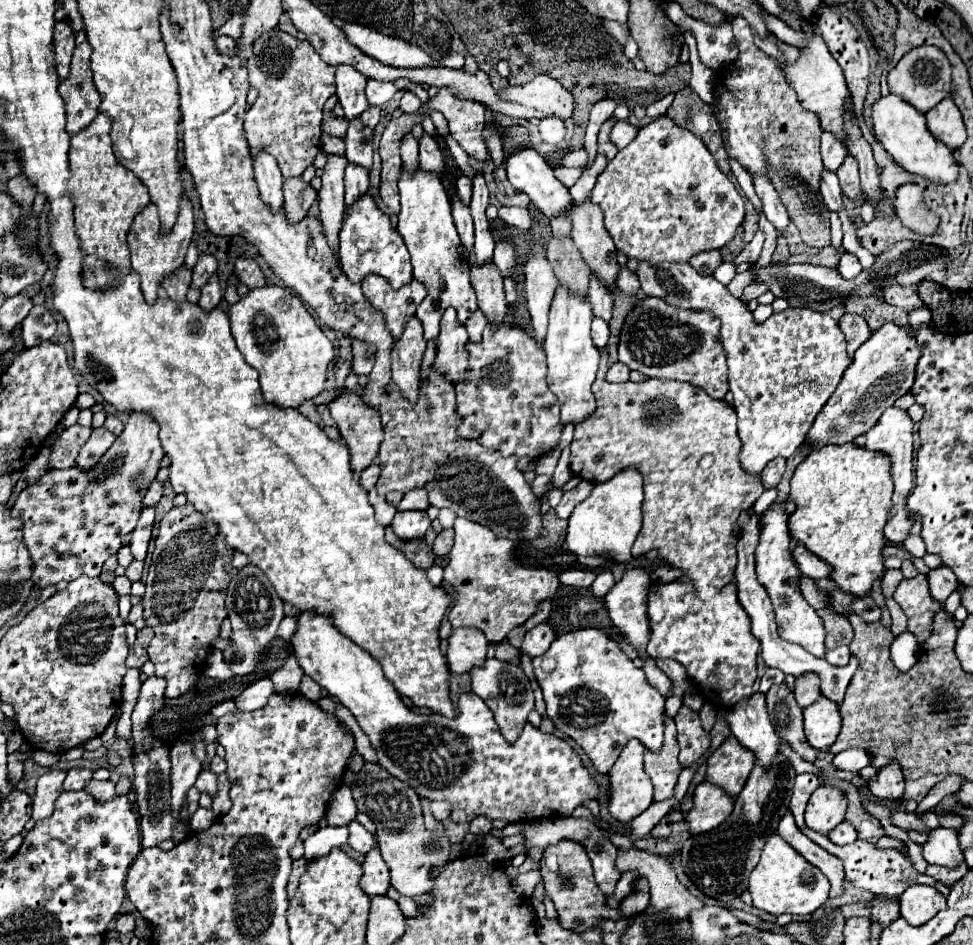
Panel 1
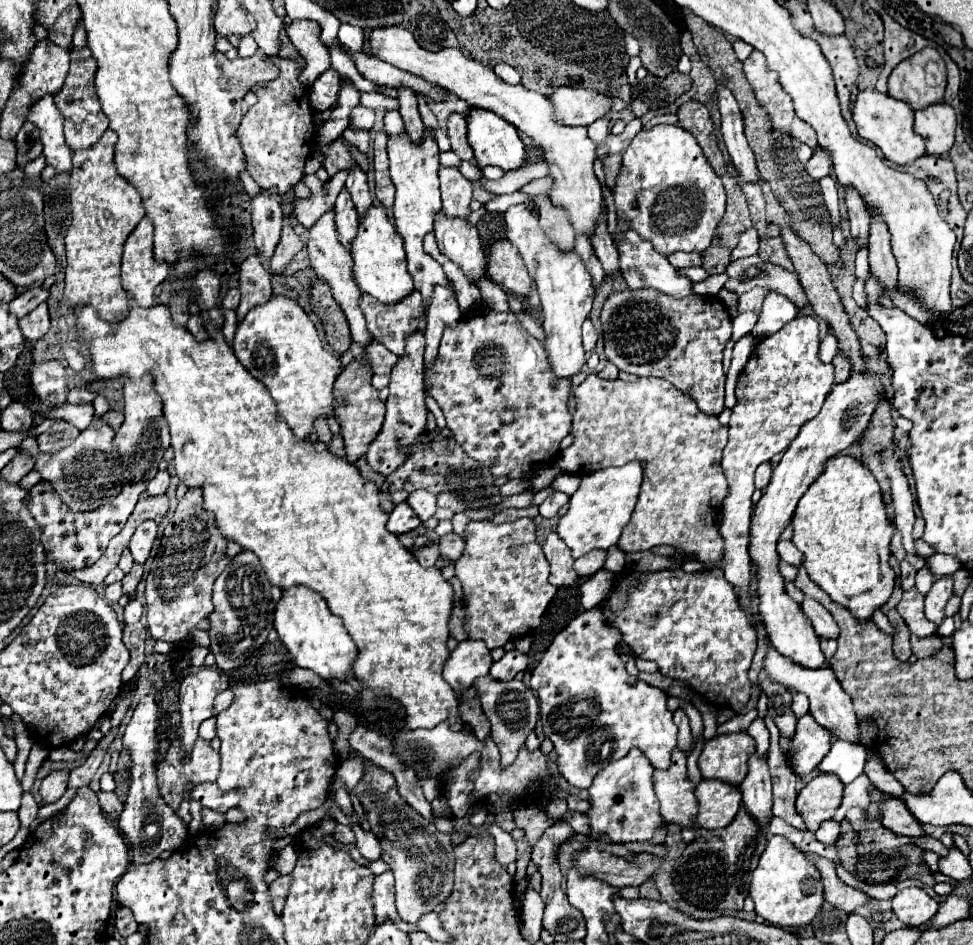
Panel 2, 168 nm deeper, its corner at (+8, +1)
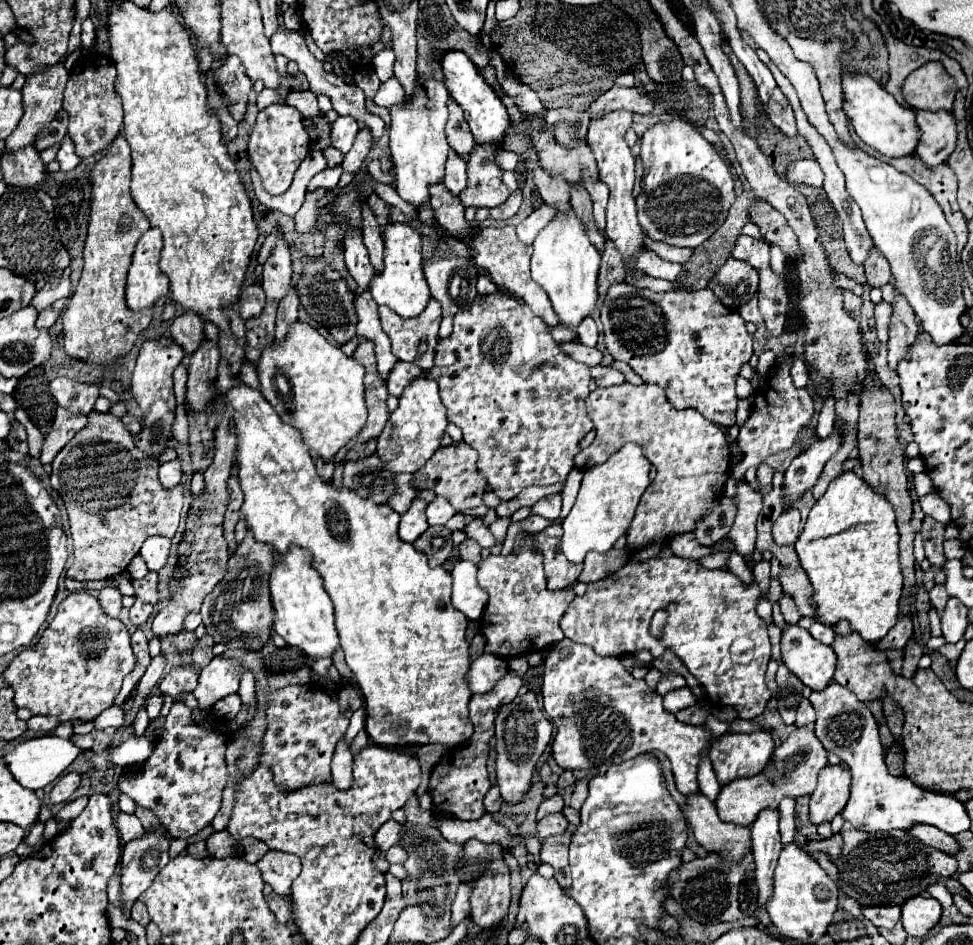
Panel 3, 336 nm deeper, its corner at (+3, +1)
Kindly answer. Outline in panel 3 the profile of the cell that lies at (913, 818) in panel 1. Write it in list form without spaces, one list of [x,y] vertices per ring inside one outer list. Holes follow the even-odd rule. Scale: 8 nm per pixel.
[[[845,822],[841,834],[843,852],[841,858],[835,860],[835,866],[839,868],[839,884],[841,890],[855,898],[861,906],[901,906],[907,898],[925,894],[925,888],[935,884],[939,876],[953,876],[957,872],[957,860],[953,856],[921,844],[905,830],[869,834]]]

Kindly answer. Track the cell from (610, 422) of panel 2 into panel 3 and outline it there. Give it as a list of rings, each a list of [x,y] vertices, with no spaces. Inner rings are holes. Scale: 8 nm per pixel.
[[[623,382],[619,386],[599,386],[587,396],[585,406],[597,436],[591,446],[583,448],[575,456],[575,468],[585,472],[599,466],[627,442],[639,444],[645,458],[657,468],[657,478],[641,496],[627,532],[627,550],[635,552],[637,548],[645,548],[645,544],[693,532],[697,520],[701,520],[709,508],[723,498],[731,456],[725,430],[705,420],[693,408],[673,408],[665,396],[665,390],[655,384],[635,386]]]

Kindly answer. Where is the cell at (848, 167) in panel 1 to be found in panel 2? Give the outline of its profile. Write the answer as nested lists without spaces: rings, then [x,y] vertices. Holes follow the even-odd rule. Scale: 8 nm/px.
[[[844,192],[844,204],[848,208],[848,220],[850,220],[850,230],[852,238],[856,240],[858,250],[868,246],[868,236],[870,236],[870,214],[868,208],[864,208],[864,202],[856,198],[854,192]]]

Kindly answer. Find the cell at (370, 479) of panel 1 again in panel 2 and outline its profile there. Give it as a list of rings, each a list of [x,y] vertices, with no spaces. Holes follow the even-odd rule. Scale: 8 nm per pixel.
[[[416,332],[406,338],[406,354],[408,356],[400,358],[396,368],[392,368],[392,380],[388,386],[390,396],[386,400],[386,420],[382,424],[380,434],[372,440],[366,452],[368,466],[384,476],[392,474],[396,468],[400,468],[406,462],[412,444],[426,430],[428,408],[424,400],[424,334],[422,332]]]

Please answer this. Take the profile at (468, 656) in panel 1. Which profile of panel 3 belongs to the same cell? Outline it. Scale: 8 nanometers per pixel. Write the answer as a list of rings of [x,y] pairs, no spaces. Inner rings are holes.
[[[481,654],[471,662],[465,680],[473,694],[477,692],[483,694],[489,692],[495,686],[495,682],[505,676],[505,672],[507,672],[507,658],[501,660],[499,656],[493,654]]]

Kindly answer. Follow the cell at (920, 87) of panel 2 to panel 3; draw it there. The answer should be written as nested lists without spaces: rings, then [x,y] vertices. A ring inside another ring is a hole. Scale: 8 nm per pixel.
[[[941,62],[923,64],[921,68],[913,70],[913,74],[909,74],[903,82],[903,98],[915,110],[951,110],[955,92],[957,92],[955,80],[945,72]]]

